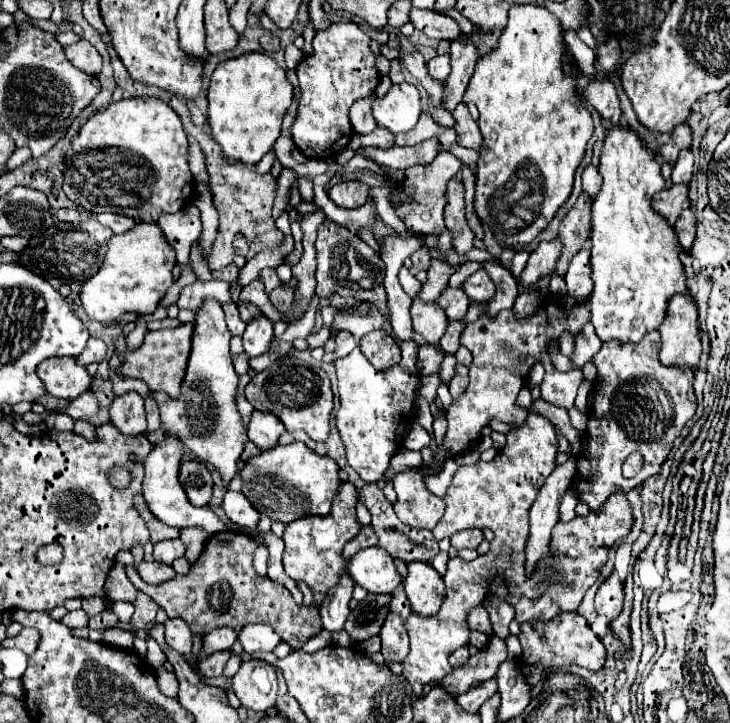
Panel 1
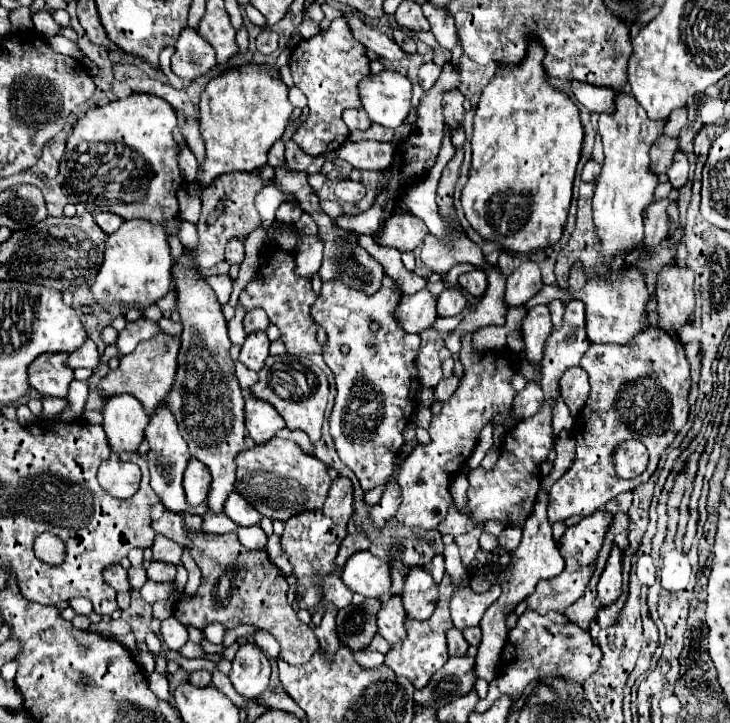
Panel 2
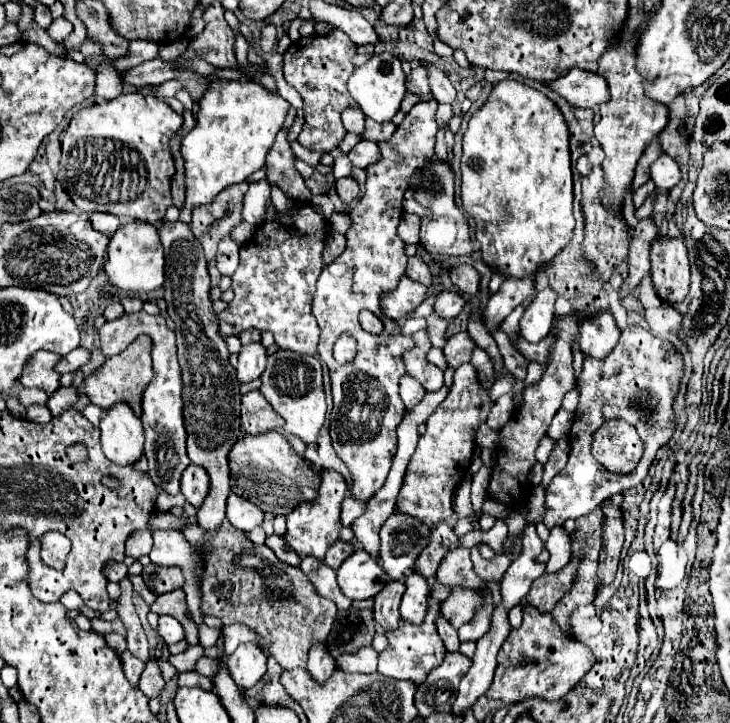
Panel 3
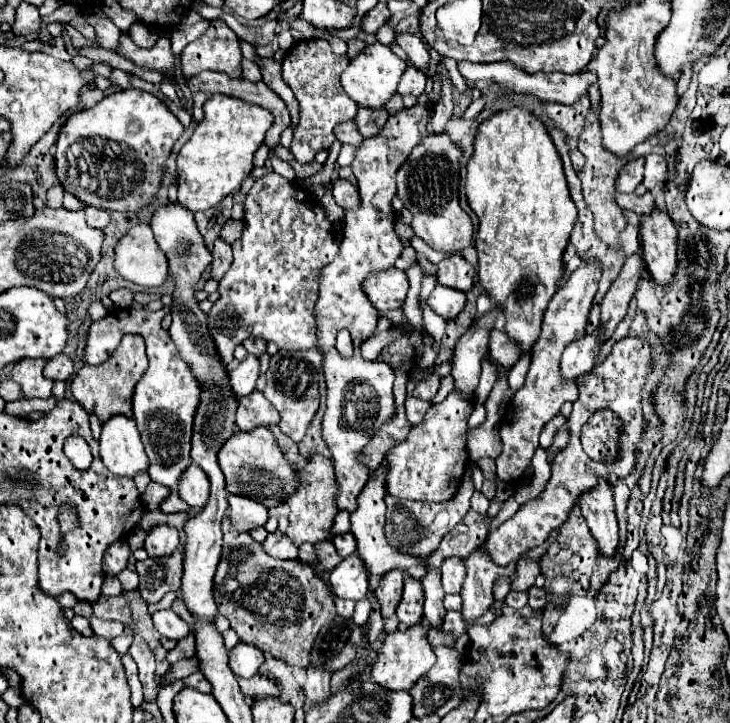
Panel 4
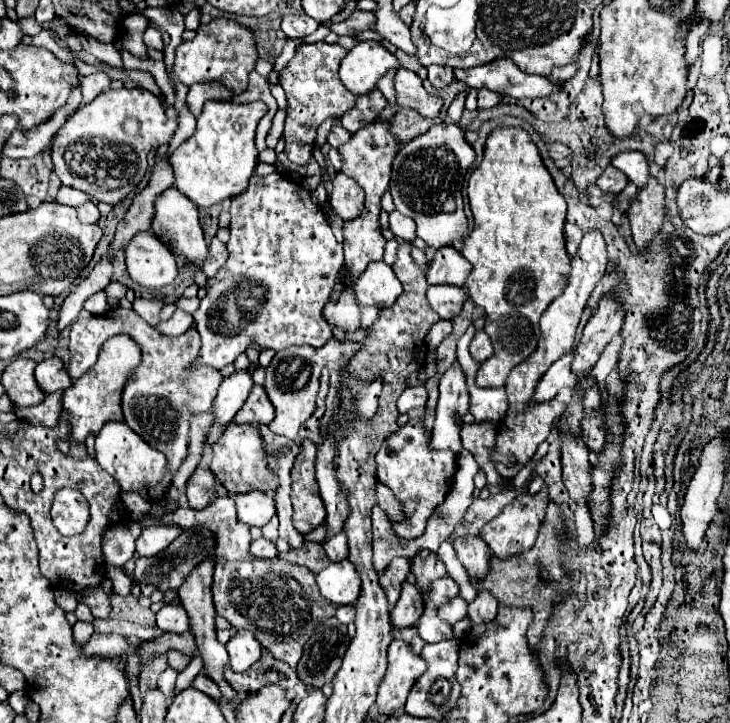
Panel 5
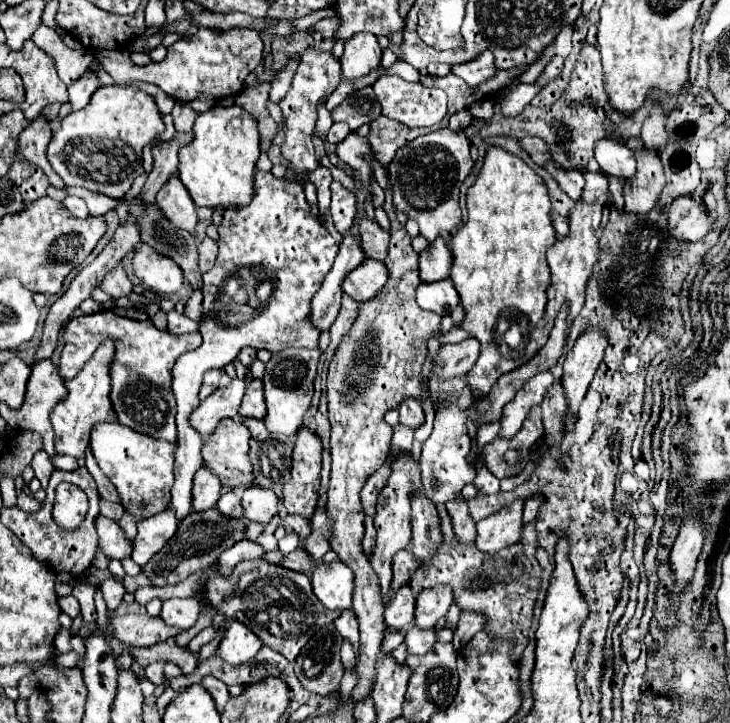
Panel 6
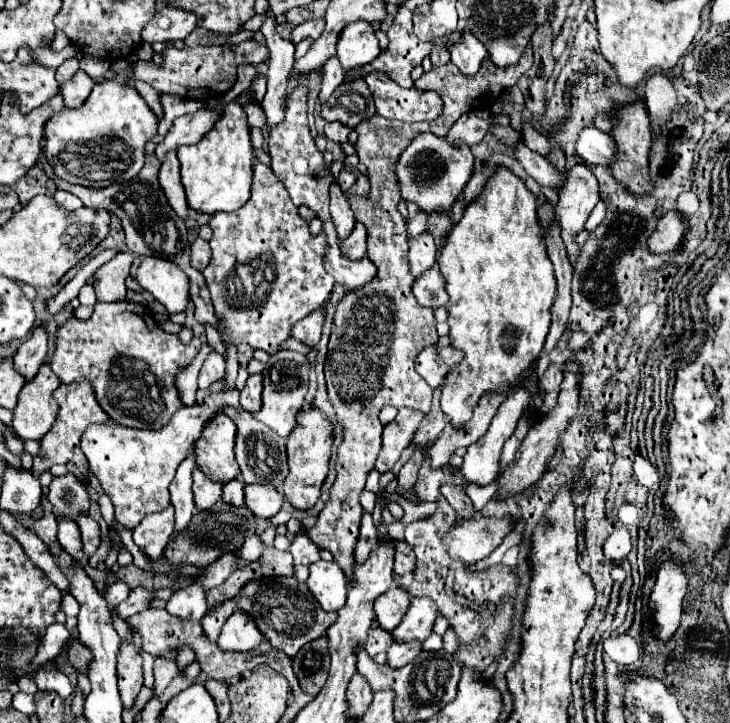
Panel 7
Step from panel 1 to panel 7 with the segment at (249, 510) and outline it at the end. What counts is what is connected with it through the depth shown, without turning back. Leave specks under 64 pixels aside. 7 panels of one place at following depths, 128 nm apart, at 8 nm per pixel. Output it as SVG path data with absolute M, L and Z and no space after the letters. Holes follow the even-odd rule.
M246 484L246 506L258 518L272 518L284 504L284 494L270 484Z

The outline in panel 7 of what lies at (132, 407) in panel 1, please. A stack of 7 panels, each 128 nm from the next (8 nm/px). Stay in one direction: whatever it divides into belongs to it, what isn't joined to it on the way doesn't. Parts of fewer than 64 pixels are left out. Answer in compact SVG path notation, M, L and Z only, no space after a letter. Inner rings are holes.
M228 390L210 394L204 404L194 404L180 408L172 420L160 430L136 430L118 426L114 422L108 424L92 424L82 434L82 452L88 458L90 472L98 478L104 492L110 496L114 504L114 516L126 528L136 528L136 524L152 512L160 512L170 506L168 486L174 480L176 468L190 454L192 444L200 438L204 424L212 418L212 414L222 412L224 406L240 408L240 391Z

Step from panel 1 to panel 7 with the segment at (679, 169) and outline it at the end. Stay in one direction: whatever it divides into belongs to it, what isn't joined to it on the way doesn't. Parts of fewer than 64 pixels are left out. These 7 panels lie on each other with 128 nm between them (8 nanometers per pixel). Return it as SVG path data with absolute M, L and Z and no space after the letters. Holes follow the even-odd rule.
M588 126L578 134L576 156L580 156L588 164L608 166L616 156L616 148L612 144L612 138L606 132L600 132L598 128Z

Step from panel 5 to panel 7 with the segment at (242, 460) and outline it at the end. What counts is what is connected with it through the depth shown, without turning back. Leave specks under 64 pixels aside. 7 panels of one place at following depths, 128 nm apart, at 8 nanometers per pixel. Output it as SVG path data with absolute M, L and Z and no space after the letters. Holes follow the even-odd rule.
M218 412L206 422L200 438L194 442L196 464L214 482L224 484L238 476L232 440L236 440L236 426L226 414Z

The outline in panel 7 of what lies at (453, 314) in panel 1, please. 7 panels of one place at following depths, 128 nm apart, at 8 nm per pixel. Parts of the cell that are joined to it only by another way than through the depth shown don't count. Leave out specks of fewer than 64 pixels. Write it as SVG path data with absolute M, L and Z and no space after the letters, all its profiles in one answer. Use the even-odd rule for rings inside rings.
M430 268L428 272L420 274L412 284L412 294L416 296L418 304L426 308L440 308L448 304L448 294L444 292L444 280L440 278L438 268Z

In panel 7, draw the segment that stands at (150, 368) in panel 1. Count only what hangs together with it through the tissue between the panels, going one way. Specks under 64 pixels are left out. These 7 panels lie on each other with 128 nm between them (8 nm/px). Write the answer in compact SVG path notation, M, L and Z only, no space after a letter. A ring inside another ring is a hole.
M76 382L76 384L60 384L58 390L54 392L54 400L58 402L60 410L58 416L52 424L52 428L48 430L48 434L42 436L40 440L40 452L34 456L34 464L32 464L32 474L40 476L44 470L48 470L54 464L76 464L76 468L88 476L88 462L84 452L80 450L80 436L84 434L84 430L90 424L104 424L108 422L108 416L104 414L104 410L100 408L100 404L96 404L92 386L88 382Z

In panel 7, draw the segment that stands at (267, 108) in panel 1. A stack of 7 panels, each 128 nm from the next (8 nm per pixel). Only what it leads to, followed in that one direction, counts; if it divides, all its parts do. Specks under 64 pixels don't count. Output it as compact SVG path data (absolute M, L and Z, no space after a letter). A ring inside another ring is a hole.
M230 102L224 110L224 116L198 144L178 148L178 160L182 164L182 184L186 190L186 200L192 210L214 214L218 210L232 212L244 206L250 196L254 156L246 112L242 110L242 106L238 102Z

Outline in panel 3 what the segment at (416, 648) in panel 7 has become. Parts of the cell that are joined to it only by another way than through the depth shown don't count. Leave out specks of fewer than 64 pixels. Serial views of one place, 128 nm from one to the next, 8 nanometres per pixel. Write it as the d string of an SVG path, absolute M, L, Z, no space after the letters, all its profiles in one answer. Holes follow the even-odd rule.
M454 588L450 598L442 604L440 612L454 628L460 628L474 616L478 606L480 596L476 596L476 592L472 592L470 588Z

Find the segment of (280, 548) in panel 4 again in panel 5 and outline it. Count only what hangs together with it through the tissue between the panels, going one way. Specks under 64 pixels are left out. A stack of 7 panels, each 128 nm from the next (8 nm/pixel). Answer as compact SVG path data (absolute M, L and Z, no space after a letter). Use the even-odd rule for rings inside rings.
M258 538L250 544L250 554L256 558L274 558L274 556L278 556L278 550L270 540Z

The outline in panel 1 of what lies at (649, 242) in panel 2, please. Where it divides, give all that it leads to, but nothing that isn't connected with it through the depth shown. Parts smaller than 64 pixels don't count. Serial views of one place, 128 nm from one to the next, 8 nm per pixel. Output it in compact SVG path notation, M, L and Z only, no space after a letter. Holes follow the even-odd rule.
M674 184L668 190L658 192L652 198L652 210L658 212L660 216L666 218L668 226L674 226L676 218L680 216L680 212L684 210L684 206L688 204L688 186L686 184Z

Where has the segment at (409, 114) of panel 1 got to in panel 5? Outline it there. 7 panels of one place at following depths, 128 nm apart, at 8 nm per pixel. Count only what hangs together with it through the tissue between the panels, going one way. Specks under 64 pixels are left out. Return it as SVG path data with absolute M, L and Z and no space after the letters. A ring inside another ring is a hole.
M368 40L356 44L340 64L340 78L344 86L360 96L376 88L376 82L390 70L398 68L398 60L380 42Z

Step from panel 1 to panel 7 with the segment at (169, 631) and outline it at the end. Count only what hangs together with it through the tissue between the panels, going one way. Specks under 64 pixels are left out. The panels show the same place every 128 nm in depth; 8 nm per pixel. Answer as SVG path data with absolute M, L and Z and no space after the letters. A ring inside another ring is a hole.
M192 584L176 590L166 602L166 610L172 612L172 616L180 616L184 620L202 620L202 616L208 612L206 588L202 584Z

